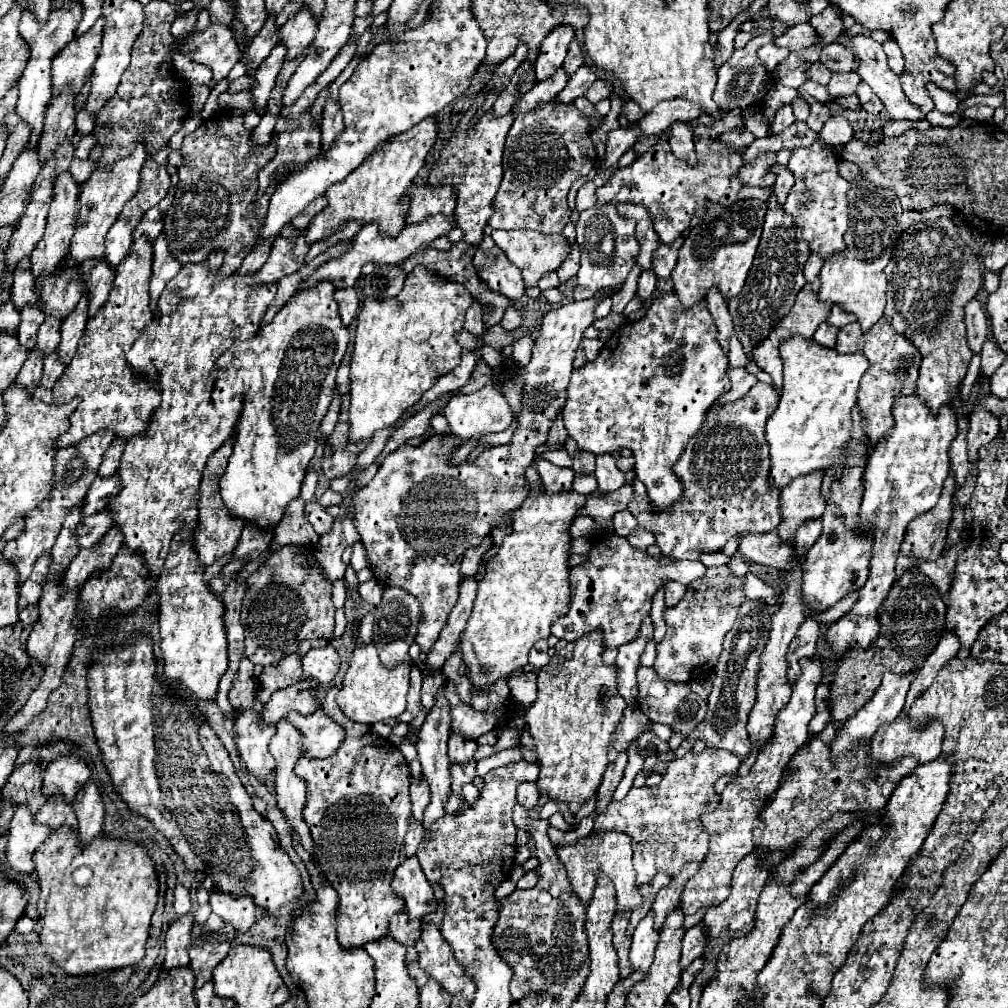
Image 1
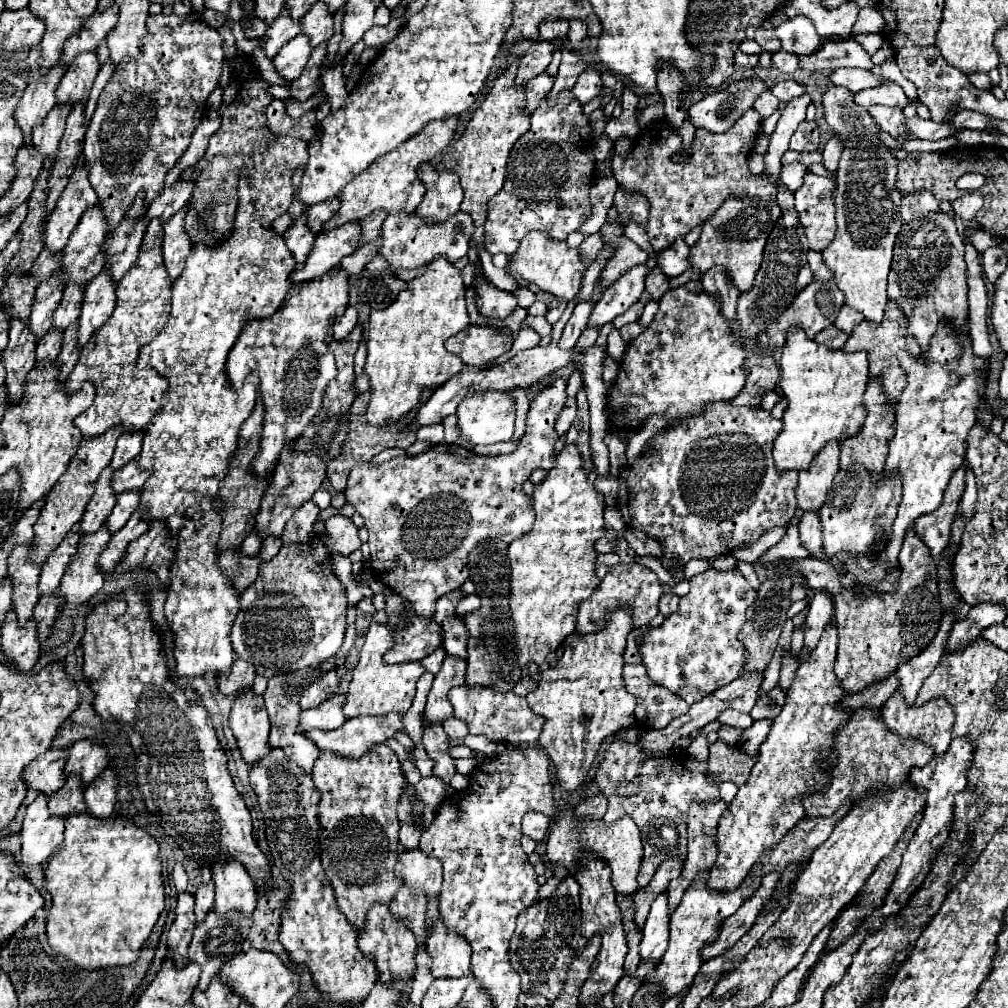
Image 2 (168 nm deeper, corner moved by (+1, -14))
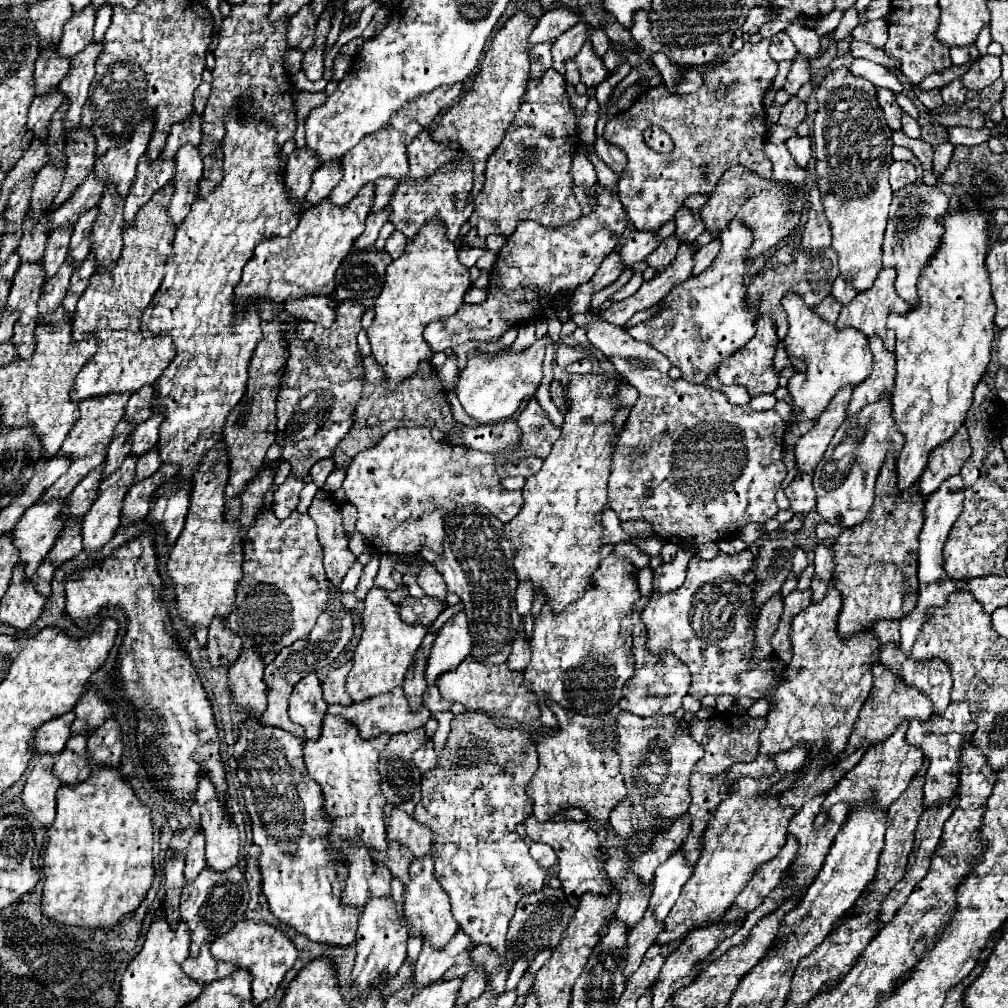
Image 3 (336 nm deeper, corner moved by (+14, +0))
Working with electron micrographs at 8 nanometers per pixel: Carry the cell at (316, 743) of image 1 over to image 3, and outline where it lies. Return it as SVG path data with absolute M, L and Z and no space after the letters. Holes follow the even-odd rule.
M393 689L393 691L385 693L385 695L369 697L369 699L361 701L361 703L351 703L347 707L343 707L343 705L329 705L327 713L329 715L341 715L345 721L355 725L361 739L371 739L371 737L377 737L379 733L407 733L407 731L423 727L427 723L427 719L431 717L431 713L425 711L425 707L421 707L417 713L413 713L409 709L409 705L407 705L403 689Z

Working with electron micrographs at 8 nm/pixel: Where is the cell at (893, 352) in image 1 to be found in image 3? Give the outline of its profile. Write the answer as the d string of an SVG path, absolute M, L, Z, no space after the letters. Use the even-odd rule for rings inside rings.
M881 269L881 273L877 275L875 283L871 289L867 289L865 293L859 293L849 305L845 305L839 313L839 319L835 323L837 329L845 329L845 327L855 327L857 331L861 331L863 335L871 337L871 335L879 335L885 343L885 349L889 349L891 353L895 351L895 337L891 331L885 329L885 319L889 313L909 313L911 311L911 305L905 303L901 297L897 297L895 289L893 289L893 283L895 283L895 269Z

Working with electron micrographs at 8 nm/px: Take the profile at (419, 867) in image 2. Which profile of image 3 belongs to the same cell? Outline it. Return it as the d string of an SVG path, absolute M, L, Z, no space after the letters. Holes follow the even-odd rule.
M401 809L391 811L391 821L387 827L387 841L397 841L405 845L413 857L421 859L431 853L431 829L417 823L415 819L401 813Z

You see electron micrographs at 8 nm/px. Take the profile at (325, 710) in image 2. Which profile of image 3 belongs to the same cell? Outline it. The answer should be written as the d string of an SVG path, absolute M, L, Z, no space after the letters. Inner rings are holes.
M341 665L337 667L333 673L329 673L323 681L323 699L325 703L333 705L333 703L339 703L339 705L351 705L351 697L347 697L345 693L345 677L349 673L349 665Z

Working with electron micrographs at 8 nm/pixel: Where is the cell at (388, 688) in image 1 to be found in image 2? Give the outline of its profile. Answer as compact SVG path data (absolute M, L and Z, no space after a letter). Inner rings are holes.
M372 623L368 633L366 633L360 663L354 669L354 677L350 681L350 689L348 689L348 695L346 695L346 705L344 705L344 715L346 717L386 715L390 711L406 713L410 709L414 693L416 693L416 683L426 669L422 667L420 661L388 665L384 661L384 655L392 647L394 647L394 631L390 631L388 625Z

